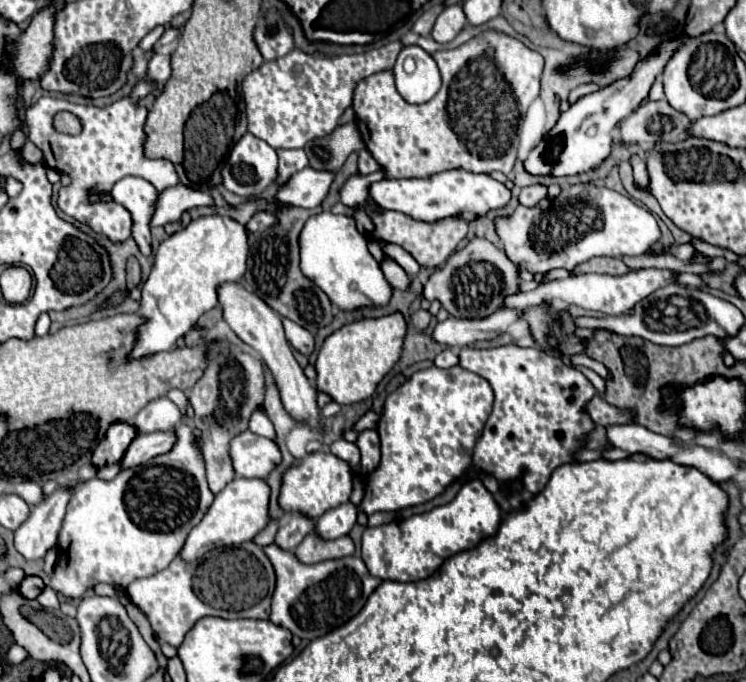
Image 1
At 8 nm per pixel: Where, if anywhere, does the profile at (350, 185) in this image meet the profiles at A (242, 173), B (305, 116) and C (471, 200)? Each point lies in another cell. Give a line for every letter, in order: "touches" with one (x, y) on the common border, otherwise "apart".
A: apart
B: apart
C: touches (370, 184)

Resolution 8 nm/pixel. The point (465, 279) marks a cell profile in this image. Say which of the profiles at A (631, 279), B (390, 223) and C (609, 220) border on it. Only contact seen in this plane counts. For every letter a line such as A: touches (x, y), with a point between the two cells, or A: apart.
A: touches (508, 294)
B: touches (447, 258)
C: touches (508, 257)

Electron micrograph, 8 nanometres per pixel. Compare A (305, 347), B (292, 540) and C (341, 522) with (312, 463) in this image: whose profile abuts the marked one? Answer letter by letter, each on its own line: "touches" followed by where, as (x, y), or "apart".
A: apart
B: touches (302, 512)
C: touches (331, 508)

